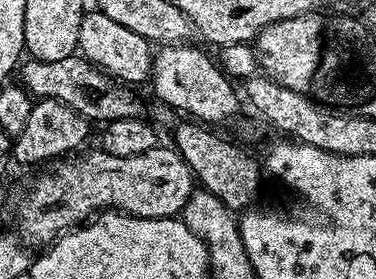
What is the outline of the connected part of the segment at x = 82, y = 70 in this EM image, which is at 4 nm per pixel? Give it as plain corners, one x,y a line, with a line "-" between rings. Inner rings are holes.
79,54
61,58
58,62
29,59
27,63
19,69
18,80
33,98
62,102
85,116
89,122
107,122
145,115
143,106
136,101
136,96
132,93
135,91
129,85
109,76

